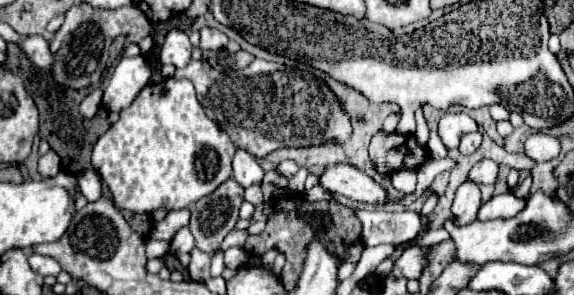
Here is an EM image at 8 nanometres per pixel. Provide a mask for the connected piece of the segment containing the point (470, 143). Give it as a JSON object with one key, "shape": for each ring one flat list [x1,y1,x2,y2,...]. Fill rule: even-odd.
{"shape":[[468,133,468,135,462,137,458,149,460,149,462,155,472,155,480,147,480,143,482,143,482,135,480,133]]}

